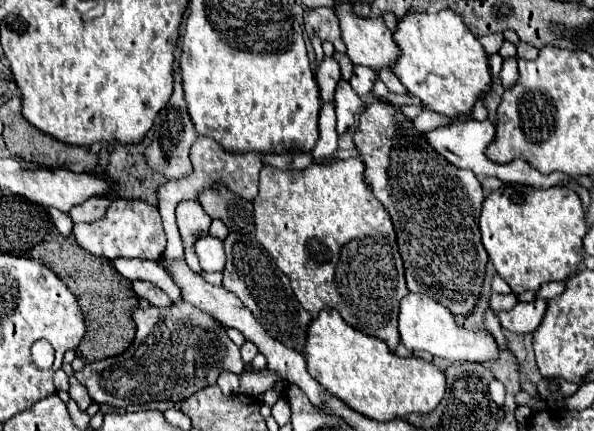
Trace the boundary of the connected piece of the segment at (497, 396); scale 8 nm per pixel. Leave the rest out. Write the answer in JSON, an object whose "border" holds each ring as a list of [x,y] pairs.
{"border":[[[493,380],[493,382],[489,384],[489,392],[491,392],[493,402],[501,408],[501,404],[505,402],[505,386],[503,386],[499,380]]]}

